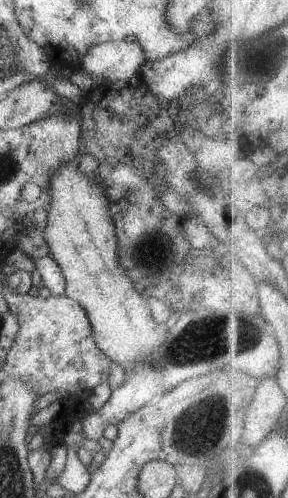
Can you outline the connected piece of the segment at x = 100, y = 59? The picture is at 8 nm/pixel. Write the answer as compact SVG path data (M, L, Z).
M108 41L94 45L81 58L82 69L96 76L104 76L112 83L126 82L138 75L140 66L146 61L138 42Z

